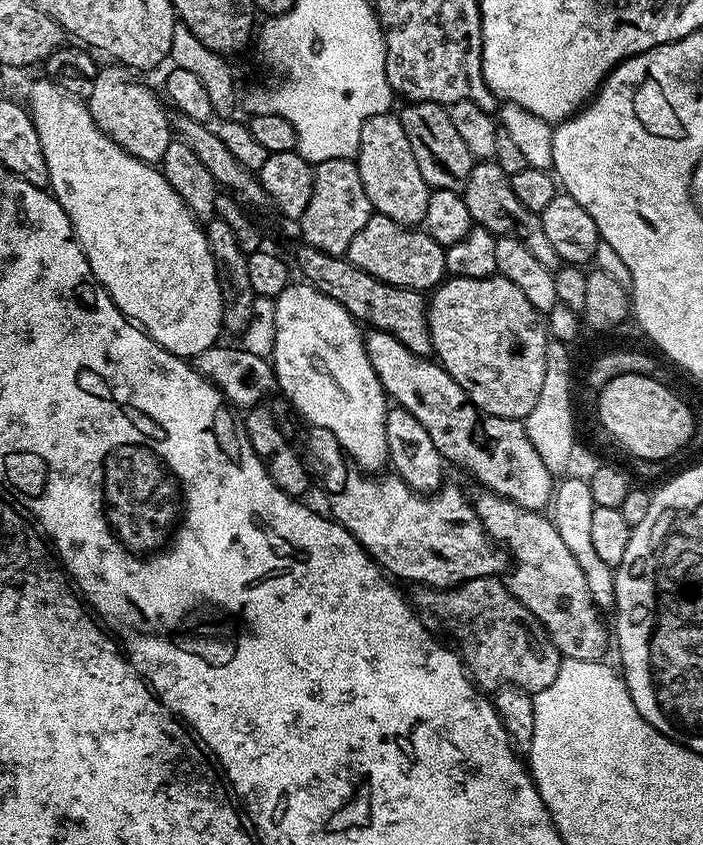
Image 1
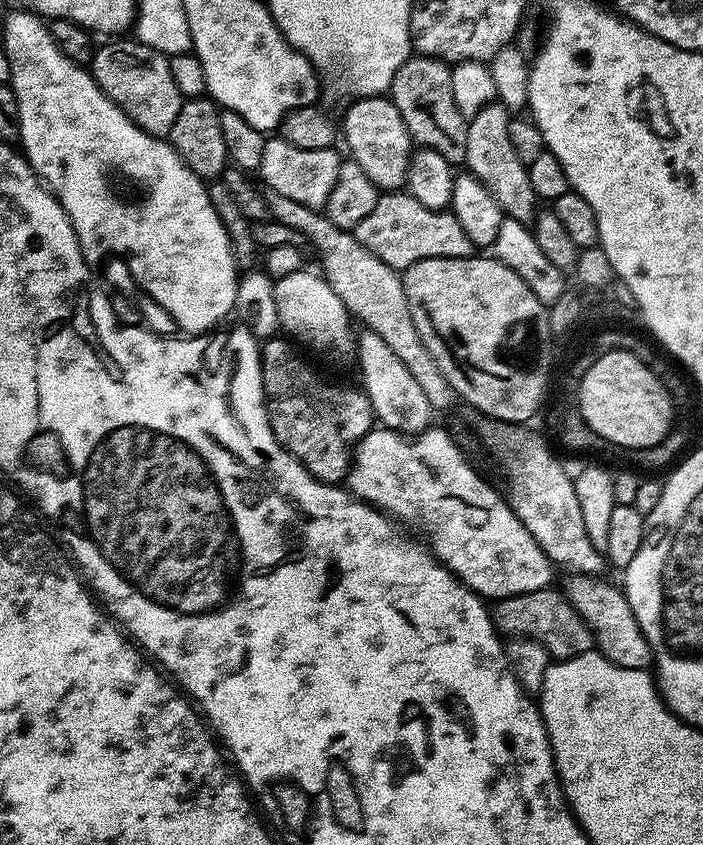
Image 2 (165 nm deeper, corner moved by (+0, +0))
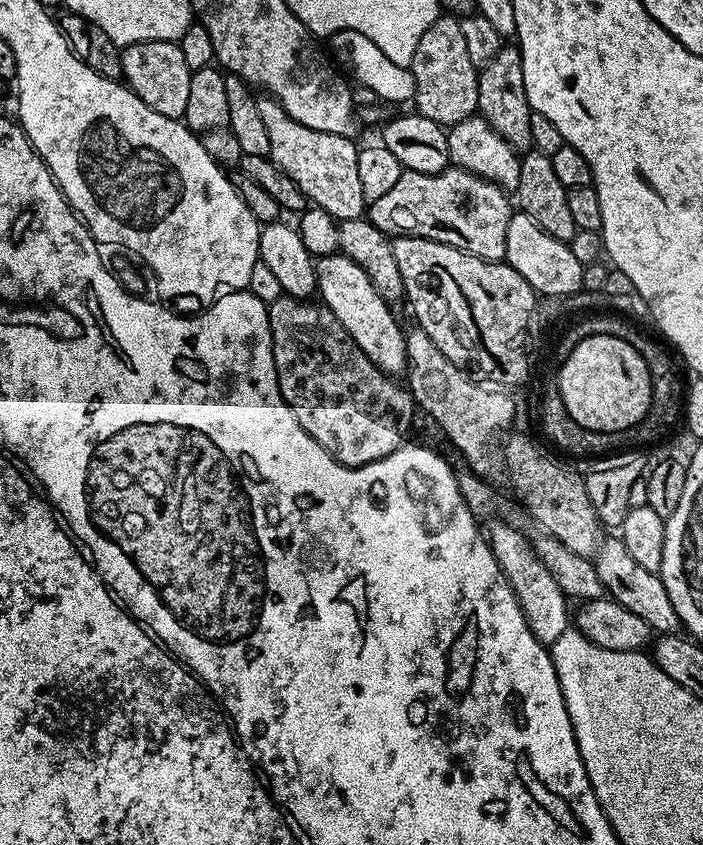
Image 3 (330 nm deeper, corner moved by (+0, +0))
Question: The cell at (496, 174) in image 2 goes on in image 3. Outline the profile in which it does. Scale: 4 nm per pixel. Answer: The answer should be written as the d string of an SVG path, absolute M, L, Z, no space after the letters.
M515 43L500 47L487 64L478 72L478 112L499 136L513 146L531 145L530 118L532 107L528 105L528 81L522 78L522 58Z

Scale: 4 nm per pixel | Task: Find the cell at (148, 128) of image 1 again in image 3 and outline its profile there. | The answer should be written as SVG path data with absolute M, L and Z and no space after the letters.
M147 40L141 44L127 45L120 53L122 80L127 87L150 110L166 114L166 118L180 120L186 110L186 101L190 99L190 78L192 71L186 66L186 57L182 54L179 43L171 40Z

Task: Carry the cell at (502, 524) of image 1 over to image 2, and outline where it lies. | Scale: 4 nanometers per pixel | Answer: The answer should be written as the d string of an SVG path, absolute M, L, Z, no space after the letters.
M572 574L562 585L564 599L578 610L581 618L588 623L592 631L595 647L601 656L623 668L647 669L652 664L652 651L630 610L630 602L623 591L612 584L606 584L602 578Z

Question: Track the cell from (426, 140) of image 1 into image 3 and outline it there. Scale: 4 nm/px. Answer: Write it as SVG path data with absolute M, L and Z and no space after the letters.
M455 15L437 16L430 30L418 38L418 50L414 50L410 69L416 87L414 107L419 115L430 118L430 122L438 122L445 130L477 115L478 66L470 62L466 34L462 34L460 20Z

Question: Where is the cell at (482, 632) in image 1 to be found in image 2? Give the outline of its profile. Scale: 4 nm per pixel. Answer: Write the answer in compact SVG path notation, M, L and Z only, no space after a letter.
M549 586L530 593L506 597L491 609L492 623L497 632L508 638L527 638L543 644L553 661L569 660L593 651L594 637L588 623L564 599L563 591Z

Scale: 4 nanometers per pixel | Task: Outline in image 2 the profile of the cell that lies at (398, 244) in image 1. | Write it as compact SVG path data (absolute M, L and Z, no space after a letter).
M406 190L385 191L374 210L358 222L354 234L370 254L382 258L386 266L397 270L414 266L414 262L426 258L462 258L474 252L474 245L470 238L466 238L466 230L462 230L458 218L451 211L430 210Z

